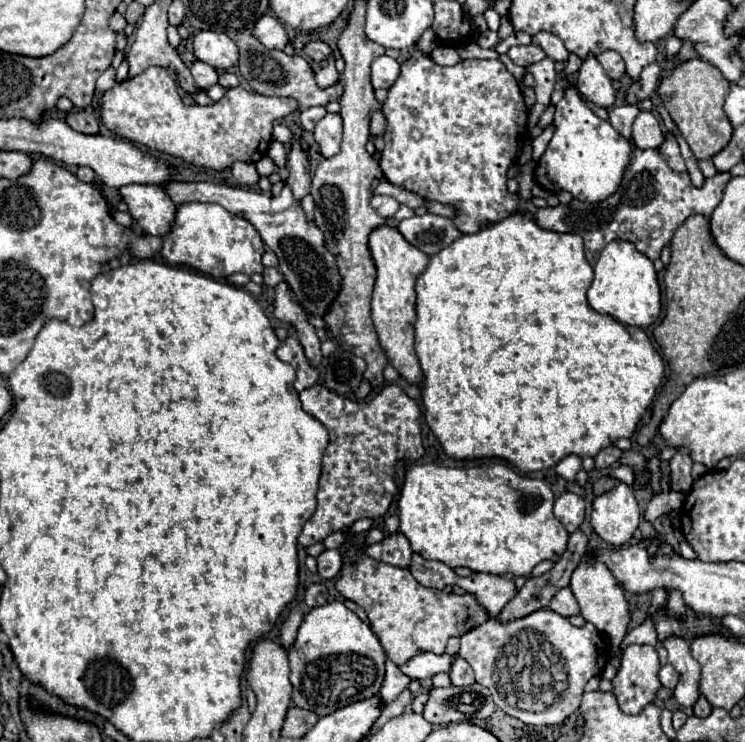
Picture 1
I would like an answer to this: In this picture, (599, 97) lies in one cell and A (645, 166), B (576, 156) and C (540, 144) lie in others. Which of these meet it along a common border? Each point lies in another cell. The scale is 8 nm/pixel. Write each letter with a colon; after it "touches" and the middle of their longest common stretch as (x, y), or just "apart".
A: apart
B: touches (579, 91)
C: apart

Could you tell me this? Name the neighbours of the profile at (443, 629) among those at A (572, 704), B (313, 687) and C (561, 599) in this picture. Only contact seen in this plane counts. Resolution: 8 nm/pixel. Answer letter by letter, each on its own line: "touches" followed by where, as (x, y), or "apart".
A: touches (474, 626)
B: touches (379, 641)
C: apart

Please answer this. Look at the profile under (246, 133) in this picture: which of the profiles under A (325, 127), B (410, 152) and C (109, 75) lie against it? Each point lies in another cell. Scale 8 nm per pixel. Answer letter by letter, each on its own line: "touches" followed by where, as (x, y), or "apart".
A: apart
B: apart
C: touches (111, 87)

